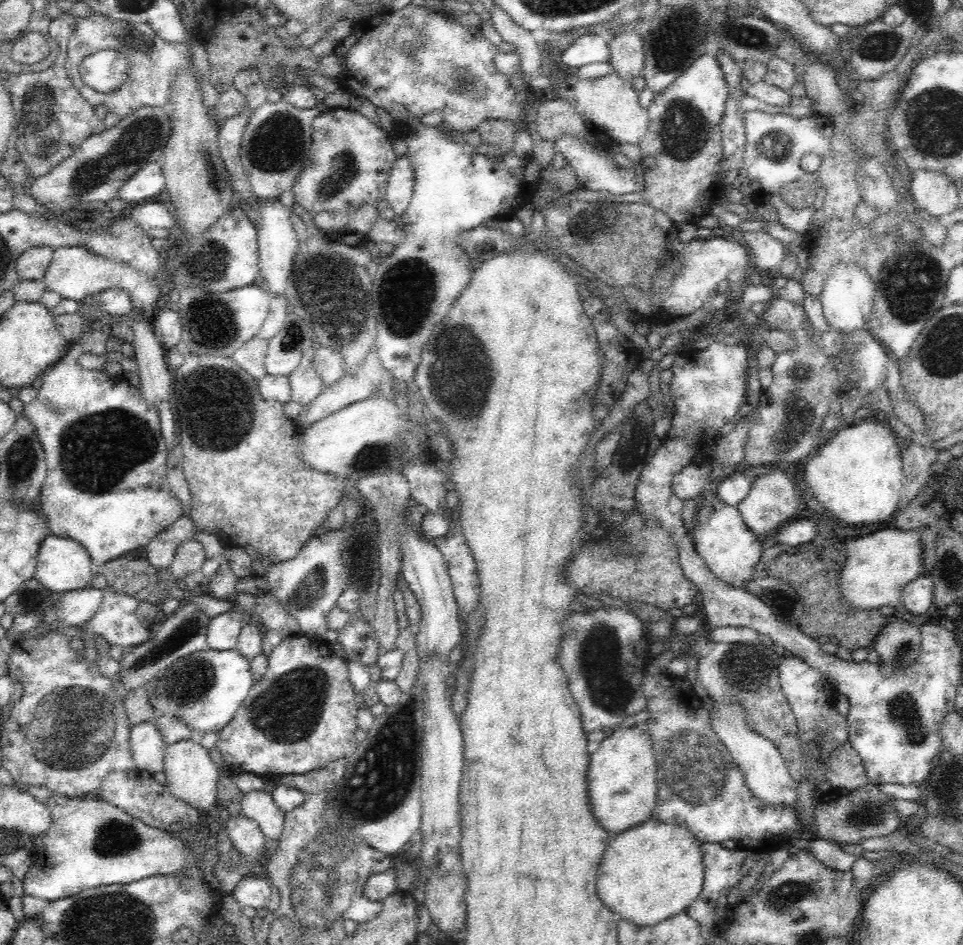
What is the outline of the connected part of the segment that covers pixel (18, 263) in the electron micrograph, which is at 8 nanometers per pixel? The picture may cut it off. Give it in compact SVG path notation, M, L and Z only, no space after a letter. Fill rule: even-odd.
M34 246L23 252L14 262L17 279L41 279L53 257L53 248Z

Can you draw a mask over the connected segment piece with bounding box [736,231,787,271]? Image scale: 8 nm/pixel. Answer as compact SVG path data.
M744 231L736 236L741 237L754 254L754 264L758 271L778 269L785 258L786 245L768 233Z

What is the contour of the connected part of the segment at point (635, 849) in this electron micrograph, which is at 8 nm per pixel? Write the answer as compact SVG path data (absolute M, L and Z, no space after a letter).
M646 820L644 824L639 824L636 828L619 833L614 839L608 842L607 849L604 851L600 866L597 872L596 890L599 899L609 908L614 914L621 916L621 920L636 924L636 926L654 926L661 923L662 920L672 918L680 912L684 912L696 900L701 893L704 882L704 867L703 867L703 852L701 843L688 831L686 827L680 824L664 824L659 820Z

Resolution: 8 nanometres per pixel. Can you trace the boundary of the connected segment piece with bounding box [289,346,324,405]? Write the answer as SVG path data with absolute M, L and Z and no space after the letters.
M316 346L305 353L300 364L289 374L291 400L301 405L311 403L324 388L313 365L315 349Z

